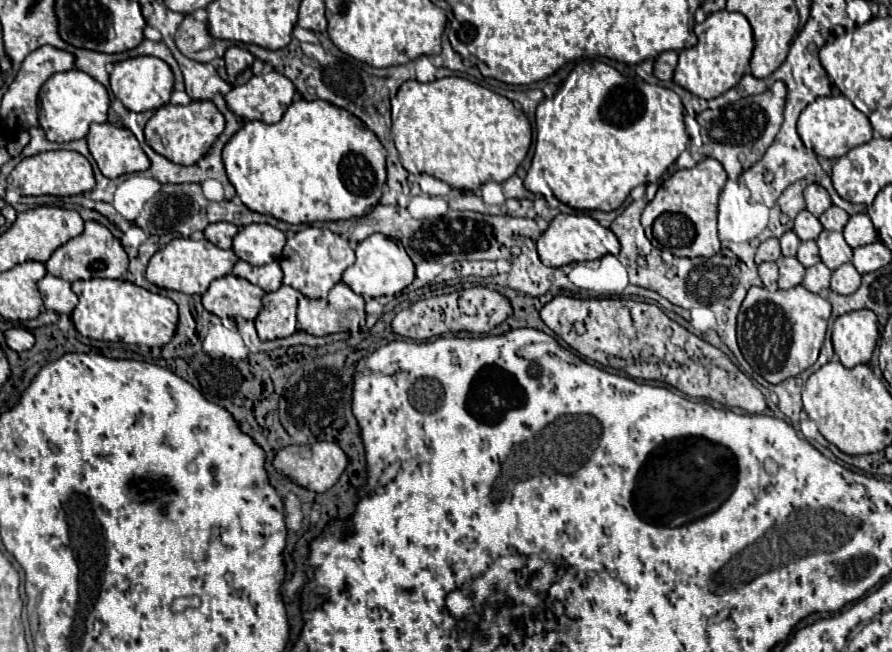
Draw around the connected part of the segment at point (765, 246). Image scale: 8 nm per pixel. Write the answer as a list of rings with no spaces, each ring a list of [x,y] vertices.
[[[768,238],[768,240],[764,240],[764,242],[758,246],[756,264],[776,262],[780,256],[782,256],[782,254],[780,254],[780,242],[778,242],[778,238]]]

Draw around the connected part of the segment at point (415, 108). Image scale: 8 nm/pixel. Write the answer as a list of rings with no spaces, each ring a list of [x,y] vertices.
[[[450,76],[428,84],[408,80],[391,104],[391,136],[402,166],[412,174],[430,174],[452,188],[476,190],[486,182],[506,182],[532,144],[532,128],[508,98],[466,78]]]

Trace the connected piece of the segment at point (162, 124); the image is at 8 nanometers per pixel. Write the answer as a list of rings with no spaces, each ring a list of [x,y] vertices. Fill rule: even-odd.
[[[196,100],[196,102],[190,102],[188,106],[164,104],[162,108],[158,108],[158,112],[148,120],[144,128],[146,144],[154,152],[168,158],[170,162],[182,164],[182,166],[196,164],[222,132],[224,132],[224,116],[208,100]]]

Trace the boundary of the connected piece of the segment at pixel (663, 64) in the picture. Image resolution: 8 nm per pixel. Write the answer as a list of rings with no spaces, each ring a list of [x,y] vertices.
[[[662,52],[656,60],[654,60],[654,76],[658,80],[672,80],[672,74],[674,74],[674,68],[676,68],[676,62],[678,62],[678,52]]]

